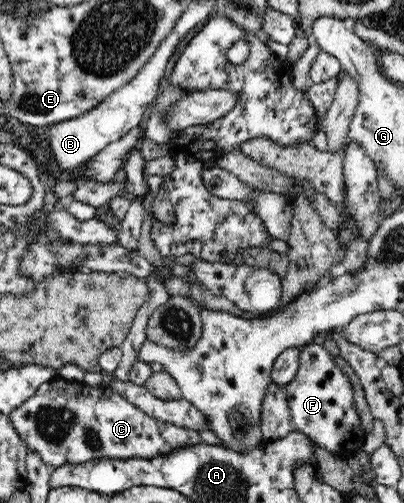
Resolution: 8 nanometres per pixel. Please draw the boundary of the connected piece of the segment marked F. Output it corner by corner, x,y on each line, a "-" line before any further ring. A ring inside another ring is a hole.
312,342
300,349
296,376
288,384
279,385
286,394
294,430
305,434
319,448
346,460
363,448
367,435
354,405
354,386
324,345

